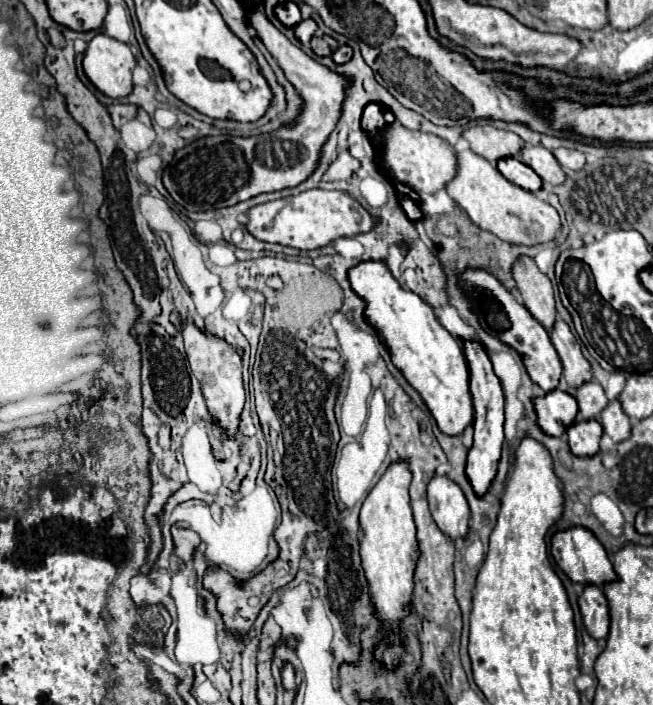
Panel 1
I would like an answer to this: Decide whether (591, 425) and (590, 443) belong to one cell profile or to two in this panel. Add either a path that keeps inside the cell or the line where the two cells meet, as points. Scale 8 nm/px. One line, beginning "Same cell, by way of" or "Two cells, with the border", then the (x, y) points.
Same cell, by way of (584, 433)

